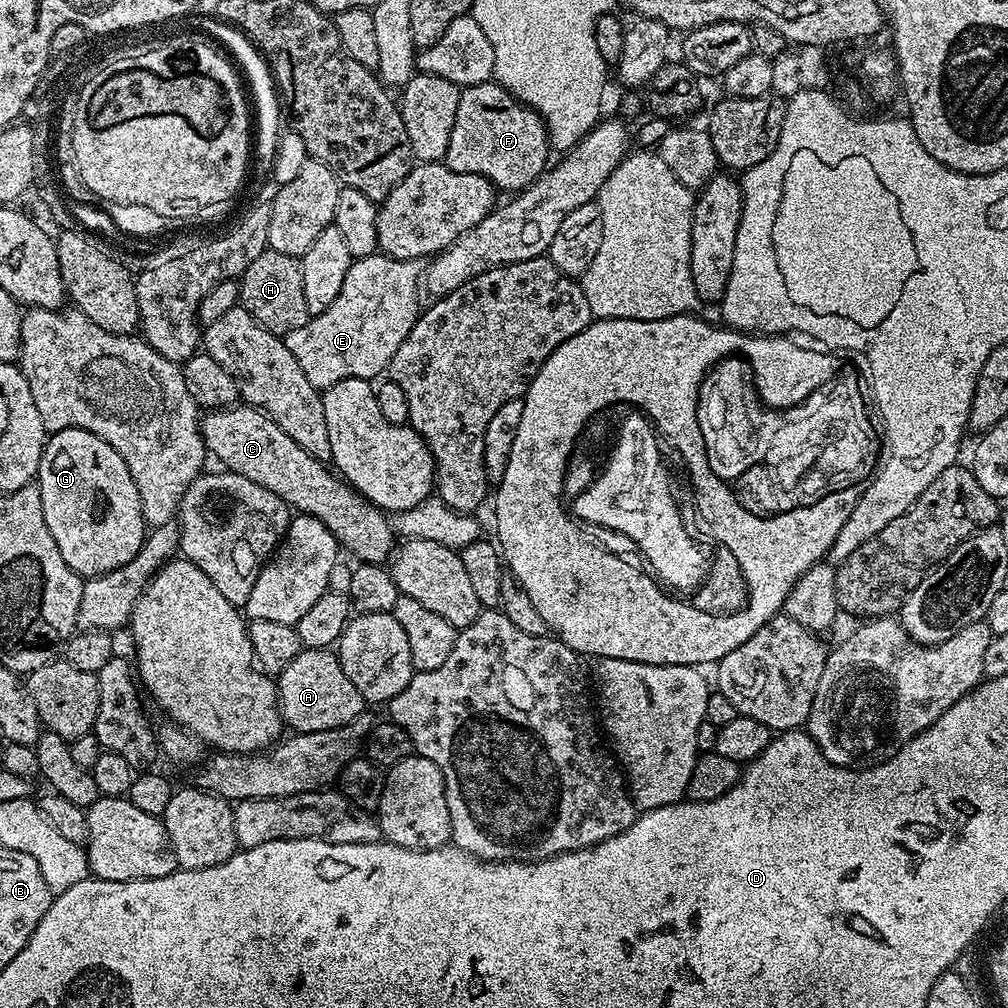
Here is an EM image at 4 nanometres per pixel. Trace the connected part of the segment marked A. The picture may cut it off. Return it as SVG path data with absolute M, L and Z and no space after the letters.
M304 648L278 674L278 699L283 721L292 727L293 733L313 732L314 730L334 730L343 724L356 720L365 711L366 701L358 694L358 686L346 678L346 670L342 670L339 655L332 648Z

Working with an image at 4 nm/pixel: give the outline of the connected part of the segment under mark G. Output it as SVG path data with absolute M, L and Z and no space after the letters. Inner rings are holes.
M67 428L47 437L40 459L38 487L42 498L42 514L46 518L46 526L50 526L50 534L54 534L58 551L66 566L70 566L70 570L82 578L103 576L110 570L118 570L118 566L126 566L126 562L133 560L143 548L146 525L134 478L130 478L130 470L122 454L85 428Z

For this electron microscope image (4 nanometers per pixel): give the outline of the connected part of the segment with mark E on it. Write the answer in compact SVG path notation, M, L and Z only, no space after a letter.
M383 254L353 259L350 270L346 270L346 282L342 282L342 290L338 290L338 298L334 298L334 303L326 306L322 314L309 318L306 326L289 332L283 337L284 345L290 350L290 354L298 358L298 366L302 366L302 374L310 378L310 386L323 390L346 378L362 378L372 382L387 369L394 358L394 350L402 346L406 334L410 334L422 311L422 303L420 304L422 266L420 270L420 264L419 259L399 260Z

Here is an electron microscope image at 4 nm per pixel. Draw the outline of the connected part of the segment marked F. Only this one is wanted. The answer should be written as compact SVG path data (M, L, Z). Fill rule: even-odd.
M495 82L470 84L461 91L454 130L450 130L450 146L443 159L450 170L462 174L482 174L482 178L496 185L497 189L504 191L505 188L508 194L515 194L527 188L546 171L550 164L548 152L548 134L540 117L513 98L502 85Z

